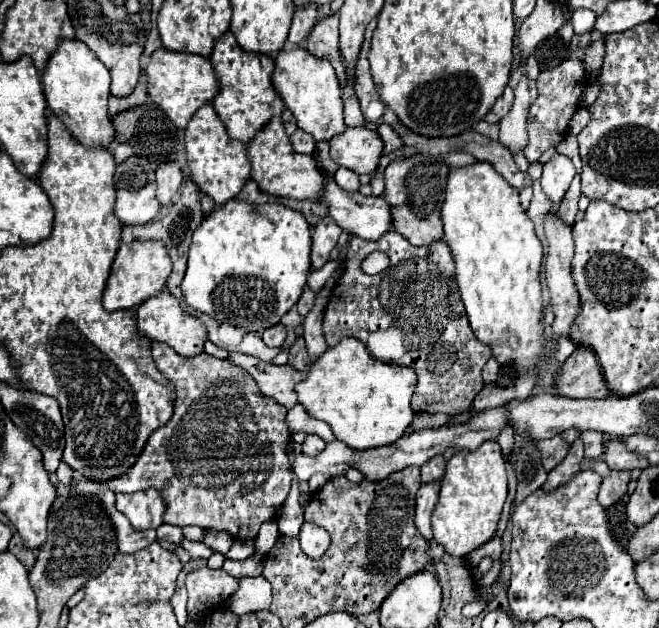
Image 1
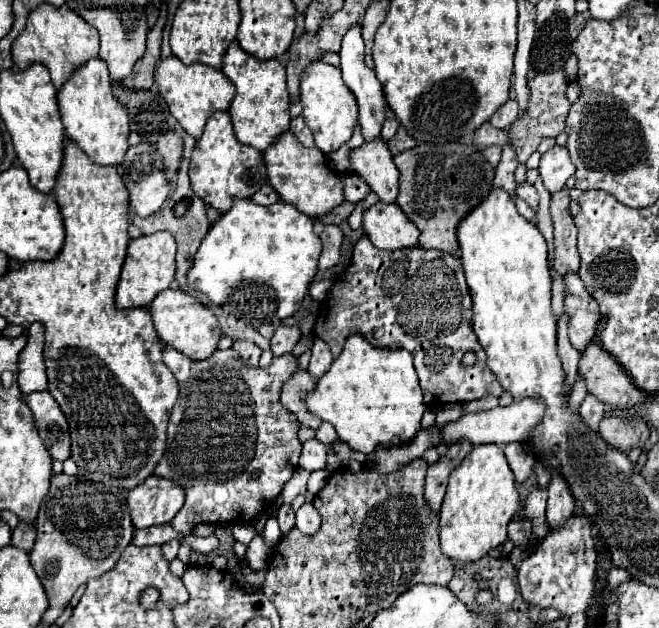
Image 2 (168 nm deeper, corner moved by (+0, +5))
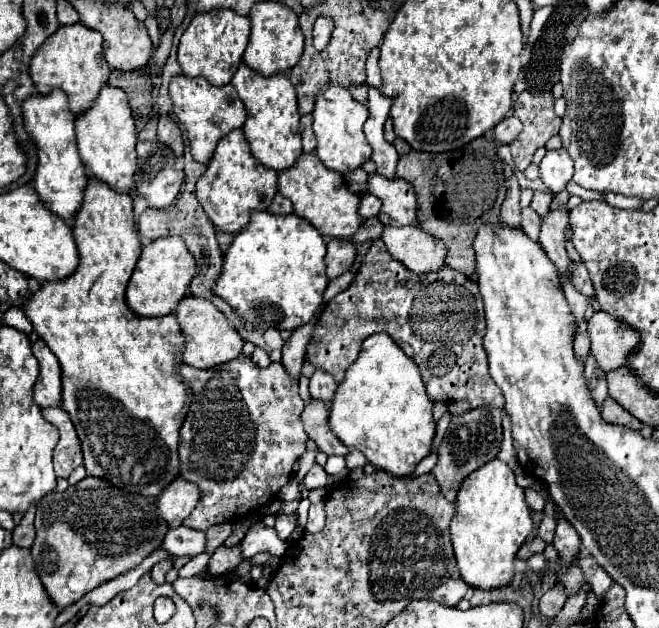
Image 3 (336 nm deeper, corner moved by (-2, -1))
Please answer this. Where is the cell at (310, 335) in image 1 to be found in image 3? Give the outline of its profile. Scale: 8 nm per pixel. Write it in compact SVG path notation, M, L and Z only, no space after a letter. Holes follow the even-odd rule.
M318 370L314 372L314 376L310 378L310 396L316 398L316 400L322 400L322 402L332 402L334 398L334 392L336 392L336 380L330 376L330 374L324 374L324 370Z

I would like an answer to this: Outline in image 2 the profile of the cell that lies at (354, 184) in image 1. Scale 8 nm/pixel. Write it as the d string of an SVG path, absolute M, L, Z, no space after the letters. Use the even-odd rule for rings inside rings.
M350 172L350 174L344 174L342 176L342 184L344 184L344 198L352 204L360 202L366 198L366 194L370 192L368 184L356 174L356 172Z

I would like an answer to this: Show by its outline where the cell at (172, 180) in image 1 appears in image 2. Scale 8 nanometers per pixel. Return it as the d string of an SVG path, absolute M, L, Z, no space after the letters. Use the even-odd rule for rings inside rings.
M166 132L158 140L158 152L164 160L166 178L174 178L182 162L182 138L176 132Z

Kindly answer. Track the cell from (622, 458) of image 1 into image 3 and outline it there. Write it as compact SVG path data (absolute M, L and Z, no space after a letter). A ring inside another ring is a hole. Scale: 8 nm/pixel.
M608 396L602 404L602 414L610 424L620 424L620 426L628 426L634 430L642 428L642 422L638 418L634 418L630 412L626 412L618 402L612 402L612 398Z

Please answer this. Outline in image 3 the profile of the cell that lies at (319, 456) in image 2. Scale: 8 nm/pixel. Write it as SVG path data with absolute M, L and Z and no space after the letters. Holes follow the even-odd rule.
M314 464L314 466L310 468L310 472L306 474L306 478L304 478L304 482L302 482L302 486L304 486L306 490L324 488L326 484L328 484L328 474L326 474L324 468L318 466L318 464Z

